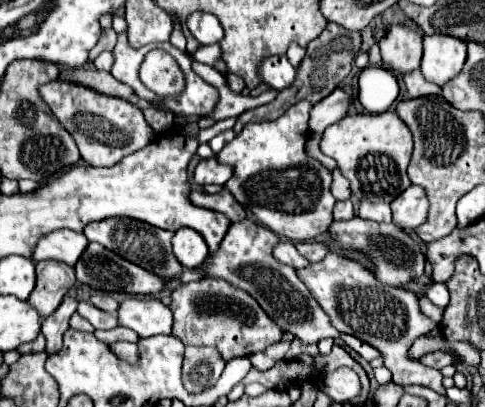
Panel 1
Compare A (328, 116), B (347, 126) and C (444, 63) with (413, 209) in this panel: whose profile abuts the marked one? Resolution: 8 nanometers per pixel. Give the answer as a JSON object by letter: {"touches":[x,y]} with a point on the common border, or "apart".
{"A":"apart","B":{"touches":[401,193]},"C":"apart"}

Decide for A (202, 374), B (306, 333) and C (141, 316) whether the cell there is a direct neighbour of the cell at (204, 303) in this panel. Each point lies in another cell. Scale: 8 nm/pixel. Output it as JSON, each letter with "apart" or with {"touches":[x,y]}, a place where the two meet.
{"A":{"touches":[209,346]},"B":{"touches":[251,296]},"C":{"touches":[172,318]}}

